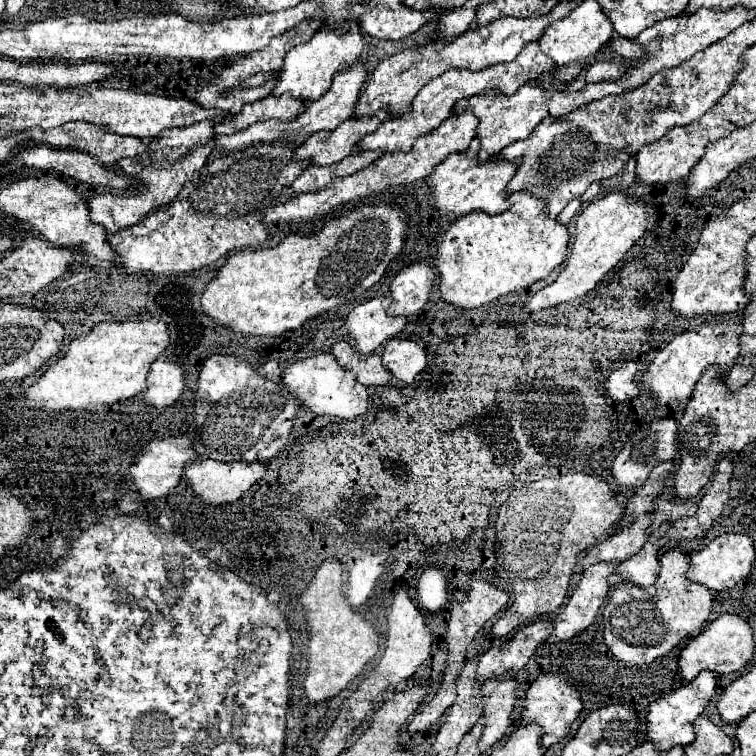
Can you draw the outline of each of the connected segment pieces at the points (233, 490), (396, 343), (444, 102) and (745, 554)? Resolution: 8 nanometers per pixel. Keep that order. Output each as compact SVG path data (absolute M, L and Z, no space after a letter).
M195 460L189 464L191 488L209 504L219 506L239 500L267 470L263 462L217 462Z
M391 338L383 350L383 366L405 384L413 384L415 376L425 368L425 352L413 340Z
M531 42L523 48L523 52L519 52L519 56L513 60L513 62L507 62L507 64L495 64L495 66L489 66L489 68L483 68L483 70L477 70L477 72L471 72L471 70L451 70L451 72L445 72L443 76L431 80L427 86L421 88L419 96L415 98L415 106L397 116L397 118L389 118L385 122L379 124L379 128L365 136L361 140L361 144L355 148L357 152L361 150L377 150L381 148L385 154L391 154L391 152L409 152L413 148L413 142L427 134L429 130L437 128L437 124L441 124L453 110L453 106L463 100L463 98L471 98L475 94L483 94L487 90L499 90L499 92L505 92L505 94L515 94L517 88L521 88L523 84L539 78L543 72L549 72L553 70L557 64L541 52L539 44L537 42Z
M723 534L709 542L701 552L691 556L691 566L687 570L687 580L693 584L703 584L713 592L721 592L725 588L733 588L739 580L743 580L755 562L755 548L749 536L743 534Z

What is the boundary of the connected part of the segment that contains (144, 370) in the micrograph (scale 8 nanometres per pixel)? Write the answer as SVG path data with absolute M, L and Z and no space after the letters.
M159 318L99 322L87 336L73 340L65 356L51 364L39 382L27 390L25 404L29 404L29 408L37 404L45 406L47 410L65 410L69 406L81 406L83 400L89 400L89 396L93 402L97 394L101 396L101 404L107 406L133 398L147 388L147 374L151 370L151 364L159 358L167 344L169 328Z

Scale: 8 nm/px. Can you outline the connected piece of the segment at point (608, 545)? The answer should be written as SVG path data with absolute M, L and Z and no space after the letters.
M653 512L639 516L631 526L615 532L611 538L593 546L589 554L581 560L581 566L587 568L597 562L625 562L645 546L649 538L647 528L651 526L651 522L653 522Z

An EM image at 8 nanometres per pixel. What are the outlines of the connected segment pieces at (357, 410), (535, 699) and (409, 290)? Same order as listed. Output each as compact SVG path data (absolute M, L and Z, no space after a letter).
M317 354L317 356L311 356L311 358L305 358L305 360L299 360L299 362L291 364L283 372L283 382L315 414L329 414L329 416L349 420L349 418L355 418L355 416L363 414L369 406L367 388L363 384L359 384L351 372L345 372L337 364L333 354Z
M541 674L525 694L521 718L523 718L525 724L541 726L541 730L543 730L541 746L549 748L551 744L569 736L571 726L577 720L581 708L583 708L583 702L579 698L579 692L561 674Z
M415 262L403 268L391 282L393 306L391 312L409 316L419 312L431 298L435 284L435 270L427 262Z

